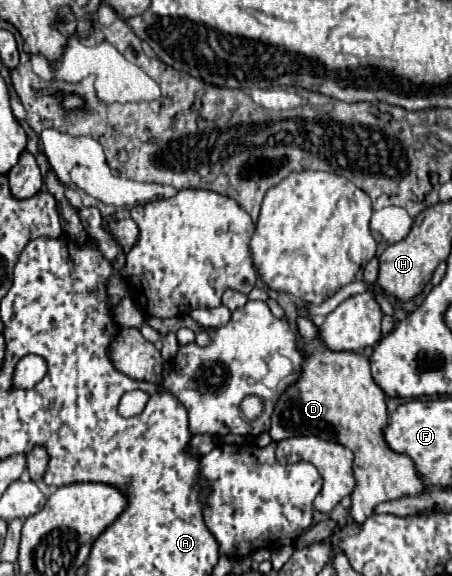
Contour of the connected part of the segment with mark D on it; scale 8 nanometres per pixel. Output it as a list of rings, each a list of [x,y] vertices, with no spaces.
[[[300,314],[296,318],[300,352],[304,354],[300,378],[280,394],[272,412],[272,440],[280,442],[292,436],[318,436],[324,440],[338,442],[354,452],[354,476],[356,488],[352,492],[350,516],[354,522],[364,522],[374,506],[390,498],[416,496],[424,490],[422,480],[416,474],[414,462],[396,454],[384,442],[384,426],[388,424],[388,410],[384,402],[384,392],[374,382],[368,358],[360,352],[350,350],[330,350],[320,338],[318,326]]]

